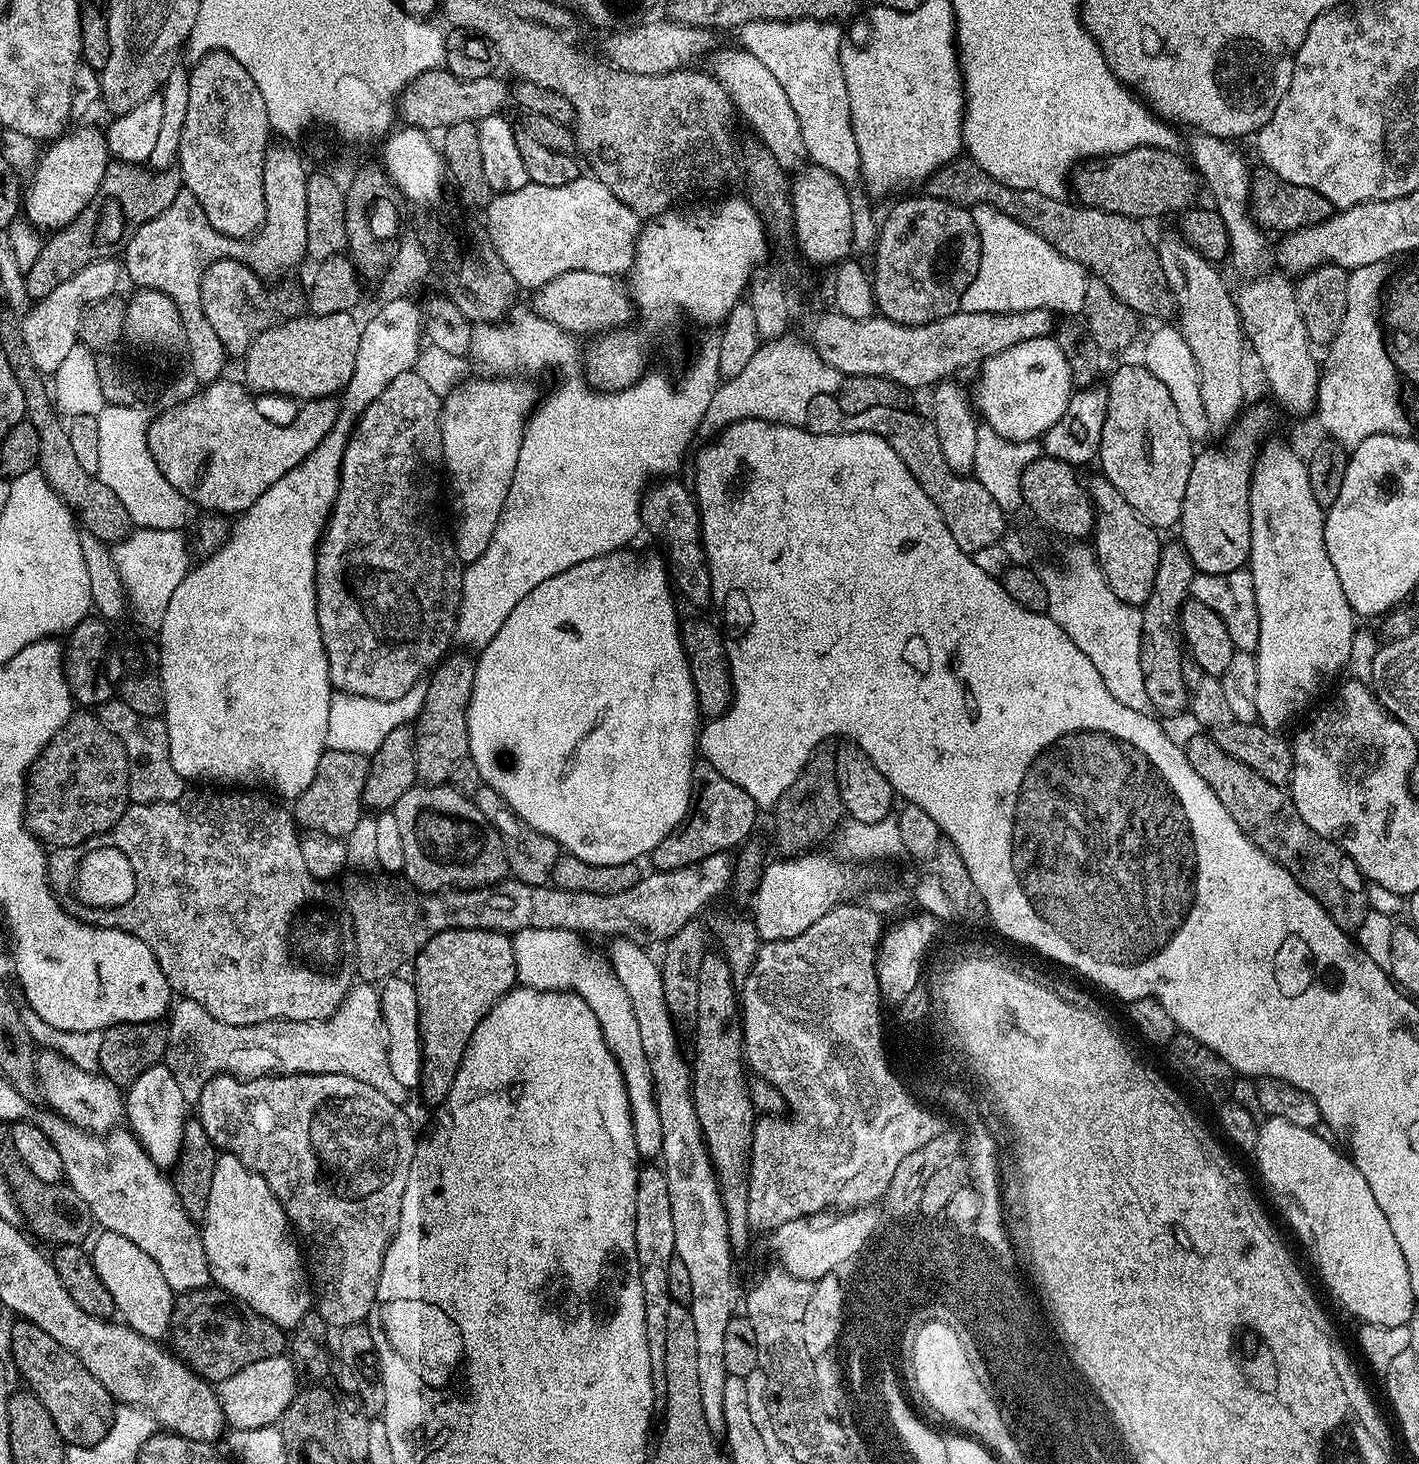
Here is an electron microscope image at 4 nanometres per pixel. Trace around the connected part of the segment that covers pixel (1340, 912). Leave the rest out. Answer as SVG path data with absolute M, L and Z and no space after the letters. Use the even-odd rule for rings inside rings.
M1200 735L1204 736L1192 736L1186 743L1194 774L1218 794L1218 802L1230 810L1230 818L1238 822L1254 846L1261 848L1271 860L1277 860L1325 908L1343 932L1355 934L1362 926L1362 918L1370 911L1368 892L1364 889L1366 881L1356 863L1333 840L1314 834L1302 822L1291 795L1281 785L1266 782L1262 774L1230 758L1211 735Z

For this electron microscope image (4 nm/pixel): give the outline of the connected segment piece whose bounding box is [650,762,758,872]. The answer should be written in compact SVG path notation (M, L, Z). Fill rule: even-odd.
M706 762L693 763L692 801L688 803L688 812L684 821L650 853L651 867L658 872L682 870L682 866L694 866L702 862L702 858L710 858L710 854L731 853L751 837L748 835L756 824L756 815L754 798L750 798L742 786L734 786L730 778L722 778L722 774Z

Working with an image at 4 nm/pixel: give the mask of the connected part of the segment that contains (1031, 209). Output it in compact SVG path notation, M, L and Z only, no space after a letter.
M957 158L943 164L926 181L927 195L971 210L975 204L989 204L1002 214L1022 222L1034 234L1046 238L1058 254L1081 264L1095 279L1106 282L1110 290L1137 317L1173 315L1172 292L1162 274L1153 237L1144 233L1143 223L1122 214L1110 214L1100 208L1085 208L1079 203L1067 204L1067 199L1055 200L1034 190L1018 190L990 178L971 159Z

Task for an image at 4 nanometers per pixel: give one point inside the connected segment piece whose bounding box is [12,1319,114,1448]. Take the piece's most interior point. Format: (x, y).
(82, 1408)

